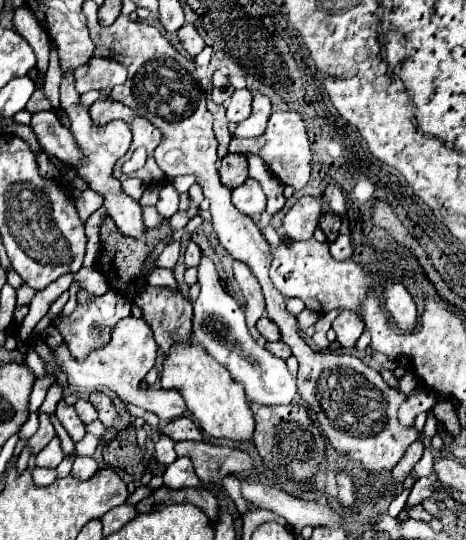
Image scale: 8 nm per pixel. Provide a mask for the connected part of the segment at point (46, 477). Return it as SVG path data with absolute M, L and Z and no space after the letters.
M34 467L32 471L32 477L34 477L34 483L36 485L50 485L56 481L56 469L44 469L44 467Z

